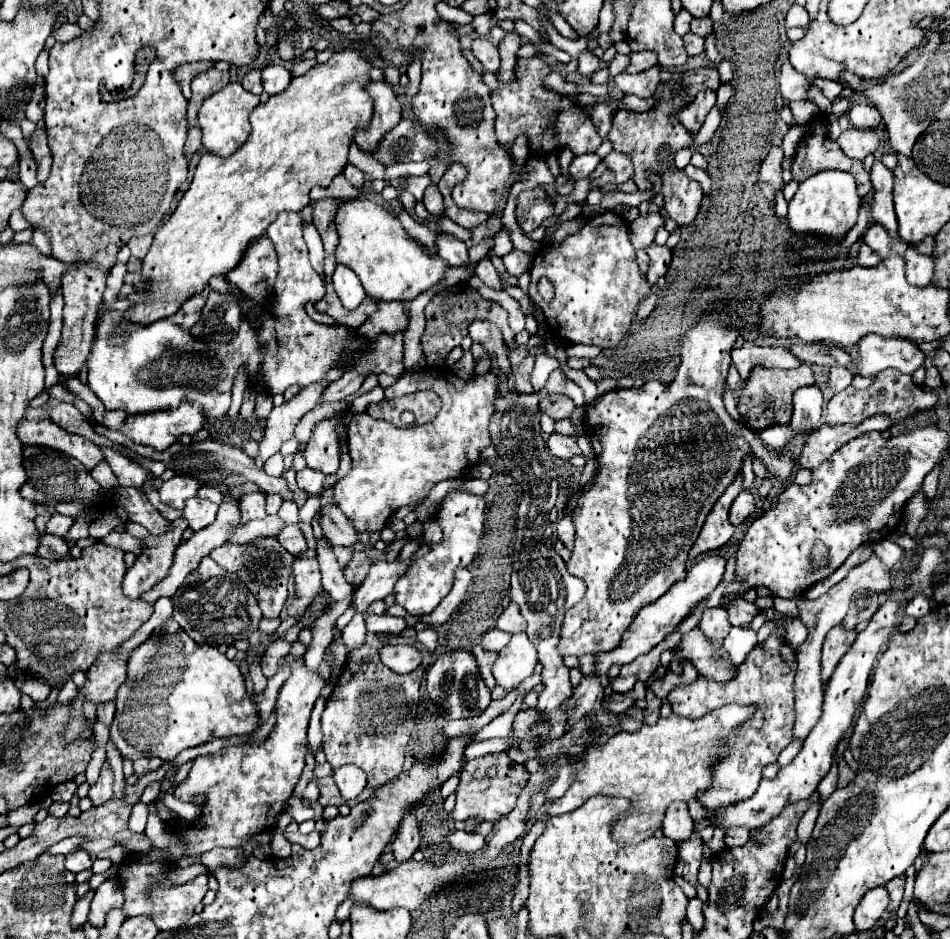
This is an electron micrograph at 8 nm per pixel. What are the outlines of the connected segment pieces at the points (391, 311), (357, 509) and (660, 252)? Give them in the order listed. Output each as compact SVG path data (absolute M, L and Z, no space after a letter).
M379 302L379 310L367 318L367 322L359 328L359 334L375 338L381 332L397 332L407 326L407 308L403 302Z
M497 366L469 380L461 380L447 368L407 372L393 386L385 388L385 396L407 396L417 390L437 392L443 406L433 422L399 428L383 420L365 418L365 414L351 418L347 442L353 468L335 484L335 502L355 530L381 532L395 510L421 502L431 486L455 478L477 464L481 452L491 446L489 420L495 414L493 400L503 376L505 372Z
M651 244L645 248L649 254L649 270L647 270L647 280L649 284L657 284L657 278L665 274L665 268L671 262L671 250L667 246L659 246L659 244Z

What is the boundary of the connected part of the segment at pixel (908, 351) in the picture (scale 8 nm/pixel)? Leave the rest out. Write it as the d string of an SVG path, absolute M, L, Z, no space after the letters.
M865 336L857 346L857 360L853 370L859 376L875 376L881 370L895 368L899 372L913 374L925 360L925 354L917 348L915 342L883 336Z

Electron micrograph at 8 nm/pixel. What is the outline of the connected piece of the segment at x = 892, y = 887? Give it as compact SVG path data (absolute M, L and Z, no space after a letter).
M903 874L903 876L897 876L895 880L889 880L885 886L887 886L887 890L889 890L889 894L891 894L891 904L889 904L889 912L895 912L897 908L899 908L899 902L901 902L901 898L903 898L903 888L905 888L905 880L907 880L907 876Z

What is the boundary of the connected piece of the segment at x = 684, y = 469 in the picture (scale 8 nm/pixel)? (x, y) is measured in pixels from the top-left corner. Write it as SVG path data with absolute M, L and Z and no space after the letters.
M741 282L733 286L733 290L735 292L731 296L715 300L683 336L681 366L669 386L659 388L657 382L645 382L641 388L615 388L587 406L587 434L591 438L599 470L593 478L593 488L581 498L579 510L573 516L575 548L565 564L569 574L587 584L587 592L585 598L565 614L557 646L561 656L583 656L587 652L597 654L617 648L623 632L635 618L635 612L655 602L667 592L667 588L671 588L671 584L685 576L687 554L715 500L741 470L741 462L747 452L761 458L767 470L781 480L793 472L795 462L791 452L765 448L759 436L735 422L723 406L723 388L731 364L731 350L739 336L737 314L743 310L747 284Z

